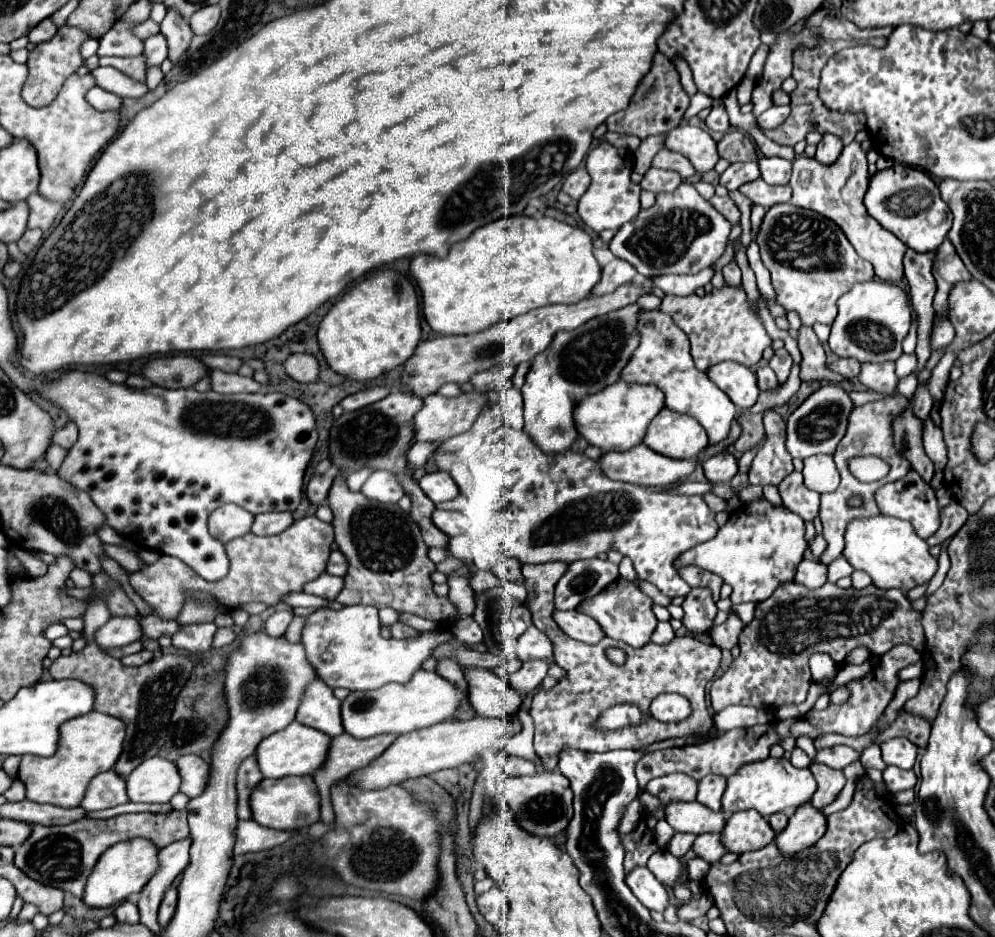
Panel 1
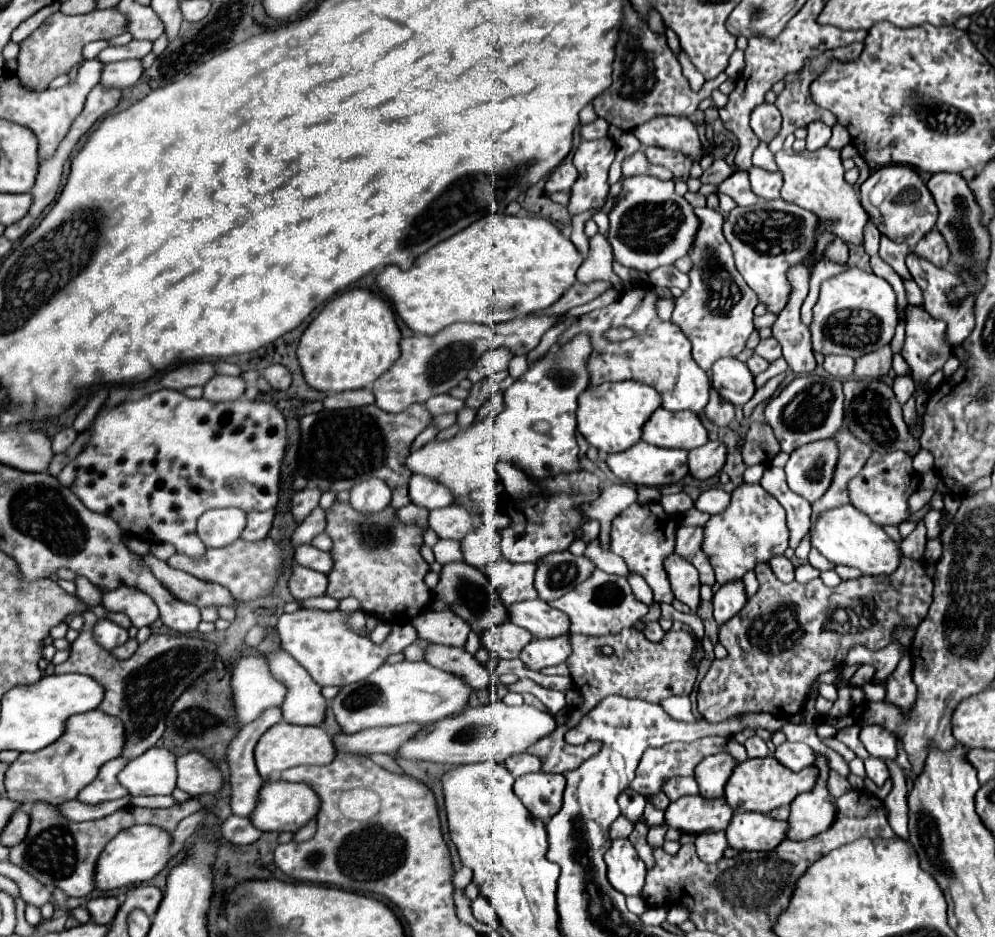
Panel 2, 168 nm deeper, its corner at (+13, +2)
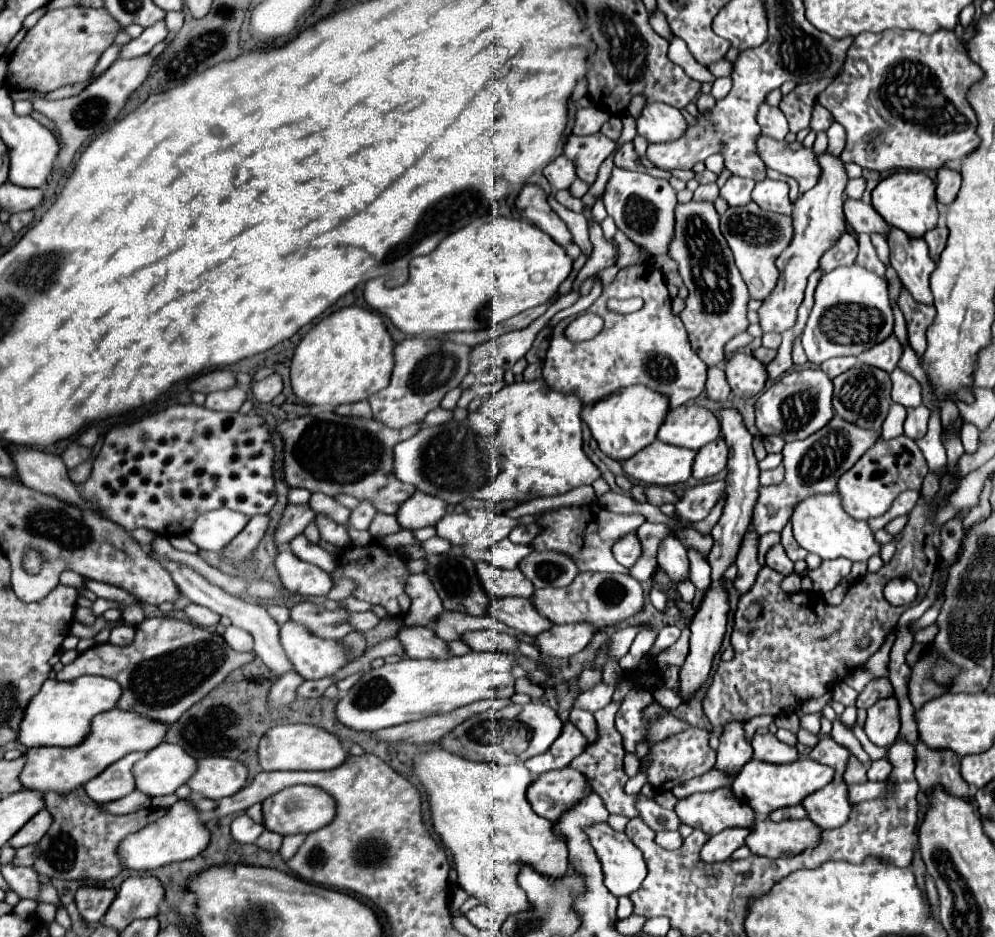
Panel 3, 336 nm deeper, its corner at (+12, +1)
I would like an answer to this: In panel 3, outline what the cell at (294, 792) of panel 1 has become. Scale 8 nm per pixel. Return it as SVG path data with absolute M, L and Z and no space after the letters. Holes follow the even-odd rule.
M291 785L263 801L263 817L265 817L265 829L273 833L307 835L307 833L313 833L315 829L325 827L327 823L331 823L331 819L335 819L335 799L331 799L327 791L315 785Z

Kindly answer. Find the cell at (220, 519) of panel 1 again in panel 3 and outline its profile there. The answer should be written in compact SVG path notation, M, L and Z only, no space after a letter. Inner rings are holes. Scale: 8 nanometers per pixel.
M217 509L203 513L187 531L189 541L193 541L199 549L205 551L221 551L243 527L247 525L249 517L231 509Z

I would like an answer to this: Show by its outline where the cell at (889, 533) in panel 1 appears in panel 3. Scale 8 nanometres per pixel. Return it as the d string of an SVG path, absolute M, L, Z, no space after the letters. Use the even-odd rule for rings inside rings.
M837 493L831 495L811 495L803 499L799 505L795 505L791 515L793 535L797 543L807 549L809 553L819 555L821 559L835 559L835 557L847 557L851 561L867 561L871 555L879 553L879 543L873 539L873 531L869 529L867 521L857 521L849 517L843 507Z

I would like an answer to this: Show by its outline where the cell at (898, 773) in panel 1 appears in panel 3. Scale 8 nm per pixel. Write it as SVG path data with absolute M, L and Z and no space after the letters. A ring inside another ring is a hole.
M879 759L879 761L871 761L871 767L869 767L869 781L885 781L891 773L891 763L887 759Z

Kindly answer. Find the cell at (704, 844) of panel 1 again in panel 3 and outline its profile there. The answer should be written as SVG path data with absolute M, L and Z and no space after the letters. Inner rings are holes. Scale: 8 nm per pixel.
M735 827L735 829L725 829L725 831L713 835L701 849L703 861L715 863L715 861L729 859L731 853L745 843L749 833L751 833L749 827L739 827L739 829Z

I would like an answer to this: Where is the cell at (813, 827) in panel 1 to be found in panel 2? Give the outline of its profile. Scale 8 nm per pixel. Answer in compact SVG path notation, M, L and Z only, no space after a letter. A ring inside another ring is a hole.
M818 754L816 766L820 768L820 778L814 786L814 790L806 794L798 794L794 802L790 804L790 816L788 816L788 840L806 840L820 832L824 832L836 816L834 798L826 790L826 778L828 778L828 764L826 758Z

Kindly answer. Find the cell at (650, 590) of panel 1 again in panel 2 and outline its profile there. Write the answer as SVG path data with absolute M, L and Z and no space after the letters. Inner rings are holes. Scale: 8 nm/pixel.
M598 540L592 542L592 544L588 544L586 556L592 558L594 564L596 564L600 570L606 570L606 572L610 572L610 574L618 574L618 576L624 576L624 578L628 578L628 574L630 574L626 562L624 562L622 558L618 558L616 554L602 550L602 548L598 546Z

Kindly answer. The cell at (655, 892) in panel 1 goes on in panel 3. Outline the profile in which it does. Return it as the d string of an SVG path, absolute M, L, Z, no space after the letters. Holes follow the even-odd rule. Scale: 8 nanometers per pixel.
M599 823L593 827L587 827L587 839L591 843L591 847L597 853L597 859L601 861L601 869L603 869L603 877L605 877L605 887L615 895L615 897L623 897L623 895L631 895L633 891L637 891L647 875L647 867L643 863L643 855L639 853L639 849L627 839L625 833L615 831L613 827L609 827L609 823Z

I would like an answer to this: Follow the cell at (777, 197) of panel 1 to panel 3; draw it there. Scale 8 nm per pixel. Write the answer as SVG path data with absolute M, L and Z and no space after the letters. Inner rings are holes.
M731 175L731 177L727 179L727 183L721 187L721 197L723 197L729 205L747 205L747 203L751 201L751 191L753 191L753 187L755 187L755 181Z

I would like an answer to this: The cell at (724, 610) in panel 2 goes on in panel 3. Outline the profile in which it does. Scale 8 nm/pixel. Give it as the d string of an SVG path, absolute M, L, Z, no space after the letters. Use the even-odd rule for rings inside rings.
M749 527L735 563L739 567L739 573L733 583L739 589L739 593L747 593L757 579L757 573L761 569L761 563L757 559L757 549L759 549L759 535L755 535L755 529Z

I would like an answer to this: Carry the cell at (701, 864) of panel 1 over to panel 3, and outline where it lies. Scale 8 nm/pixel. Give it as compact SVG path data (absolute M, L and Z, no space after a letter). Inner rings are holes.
M659 831L655 841L657 841L657 845L661 845L665 849L679 849L683 843L683 837L679 835L679 831Z

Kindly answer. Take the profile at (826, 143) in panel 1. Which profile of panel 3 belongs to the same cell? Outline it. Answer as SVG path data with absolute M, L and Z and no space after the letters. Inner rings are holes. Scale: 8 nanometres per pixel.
M815 103L815 107L813 107L813 119L811 119L811 129L813 129L815 133L827 131L831 123L833 123L831 113L829 113L821 103Z

